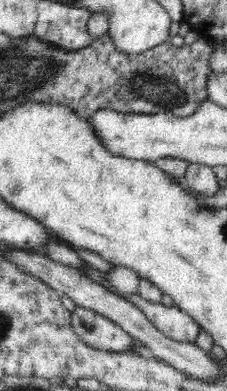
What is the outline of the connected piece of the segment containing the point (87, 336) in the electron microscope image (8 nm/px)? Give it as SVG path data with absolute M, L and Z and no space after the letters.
M76 306L70 324L85 344L109 352L135 352L135 339L110 319Z

